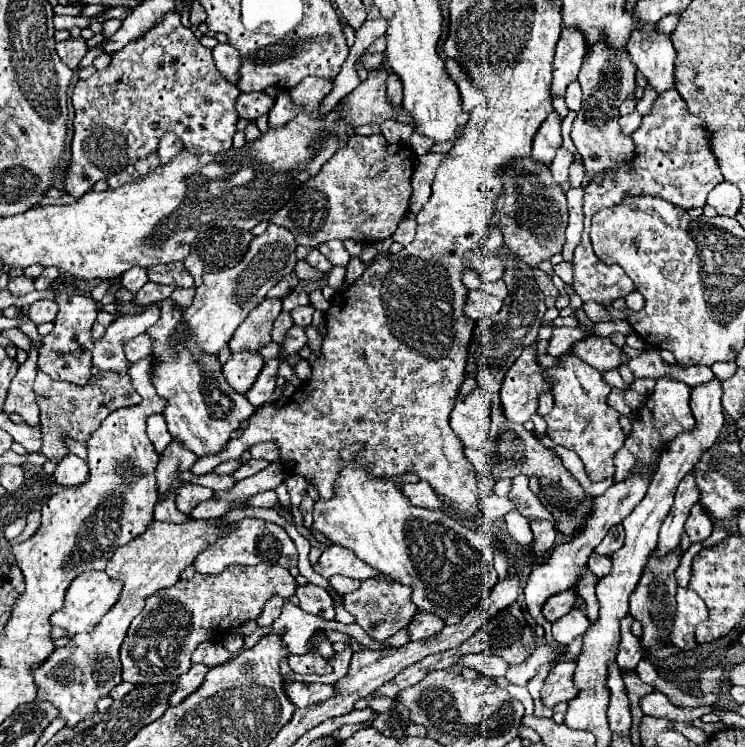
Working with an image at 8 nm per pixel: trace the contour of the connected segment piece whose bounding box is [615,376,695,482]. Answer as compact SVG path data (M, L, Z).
M669 376L657 380L655 392L645 400L645 404L639 410L639 418L631 422L633 424L631 436L625 440L625 446L615 454L615 482L625 480L625 476L629 476L637 460L659 460L663 444L669 444L669 440L673 440L679 432L695 424L689 408L689 396L691 388L687 384L673 380Z

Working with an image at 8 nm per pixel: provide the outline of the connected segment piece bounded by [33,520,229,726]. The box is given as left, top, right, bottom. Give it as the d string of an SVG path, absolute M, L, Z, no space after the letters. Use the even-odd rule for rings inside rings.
M155 520L155 524L151 524L147 532L137 536L137 540L131 540L125 548L119 548L111 556L105 570L111 578L123 580L119 602L91 632L75 634L67 646L57 648L53 656L49 656L49 660L45 660L45 664L37 668L37 672L33 672L39 686L37 700L55 704L55 708L59 708L61 712L59 716L67 720L67 726L73 726L85 716L97 712L95 702L107 696L121 682L119 648L131 620L143 610L145 598L161 588L173 586L179 580L179 574L193 564L199 552L207 550L213 542L217 542L217 538L225 536L221 534L221 528L227 526L229 524L221 520L189 520L183 524Z

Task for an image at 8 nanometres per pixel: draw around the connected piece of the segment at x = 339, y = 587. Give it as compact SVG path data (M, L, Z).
M333 576L333 578L329 578L329 582L331 582L331 586L333 586L333 590L337 592L337 594L347 594L347 592L353 592L353 590L357 590L359 588L359 580L353 580L353 578L345 578L345 576Z

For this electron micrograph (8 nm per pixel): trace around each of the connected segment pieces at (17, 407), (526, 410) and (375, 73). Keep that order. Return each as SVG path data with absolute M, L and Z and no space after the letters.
M31 348L31 354L27 358L27 362L23 366L19 366L11 386L9 386L9 392L7 392L7 398L5 398L5 404L3 404L3 412L5 414L21 414L25 422L35 422L39 424L39 408L37 408L37 402L35 402L35 396L33 396L33 380L35 380L35 366L37 366L37 350Z
M531 344L503 378L499 398L505 418L523 424L533 416L537 410L537 392L541 392L541 388L549 390L541 372L543 368L535 362L535 348Z
M383 64L377 70L369 70L369 78L361 82L349 96L345 96L339 108L341 120L361 126L361 124L383 124L385 120L397 120L401 124L413 126L415 120L399 106L393 106L385 96L385 80L389 72Z

